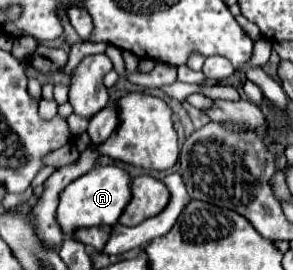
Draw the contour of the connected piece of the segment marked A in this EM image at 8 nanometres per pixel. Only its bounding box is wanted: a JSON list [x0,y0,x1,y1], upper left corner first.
[57,167,131,239]

